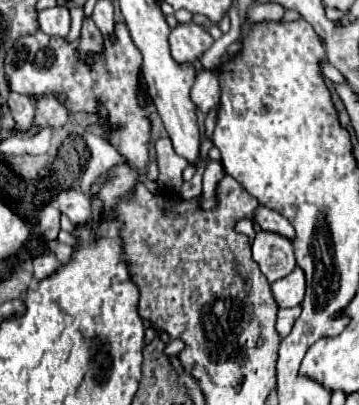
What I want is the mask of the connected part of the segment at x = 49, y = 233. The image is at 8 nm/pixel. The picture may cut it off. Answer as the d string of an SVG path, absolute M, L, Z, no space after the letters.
M50 201L48 205L44 205L40 213L40 231L46 239L56 239L60 231L60 209L56 201Z

